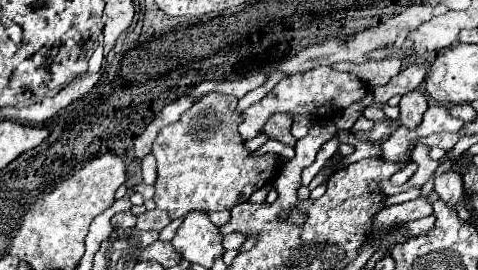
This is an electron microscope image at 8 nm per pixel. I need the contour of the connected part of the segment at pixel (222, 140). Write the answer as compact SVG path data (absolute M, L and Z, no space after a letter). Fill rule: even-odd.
M209 92L199 98L187 116L181 116L175 124L163 128L153 144L153 156L157 160L157 182L155 182L155 204L167 210L169 218L175 220L193 210L231 210L239 202L247 202L249 196L263 188L269 180L275 180L281 170L277 154L253 156L245 148L245 140L239 134L243 114L237 112L237 98L221 92ZM199 116L211 116L215 128L207 136L199 136L191 124Z

